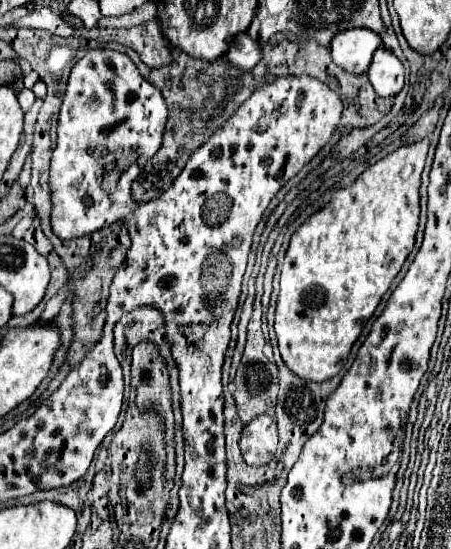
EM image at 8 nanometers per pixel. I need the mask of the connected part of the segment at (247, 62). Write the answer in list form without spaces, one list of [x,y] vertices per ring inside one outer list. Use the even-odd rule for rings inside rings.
[[[243,31],[231,43],[231,47],[227,51],[227,59],[239,69],[245,69],[245,71],[253,69],[257,65],[257,61],[261,59],[261,43],[257,39],[253,39],[247,31]]]

